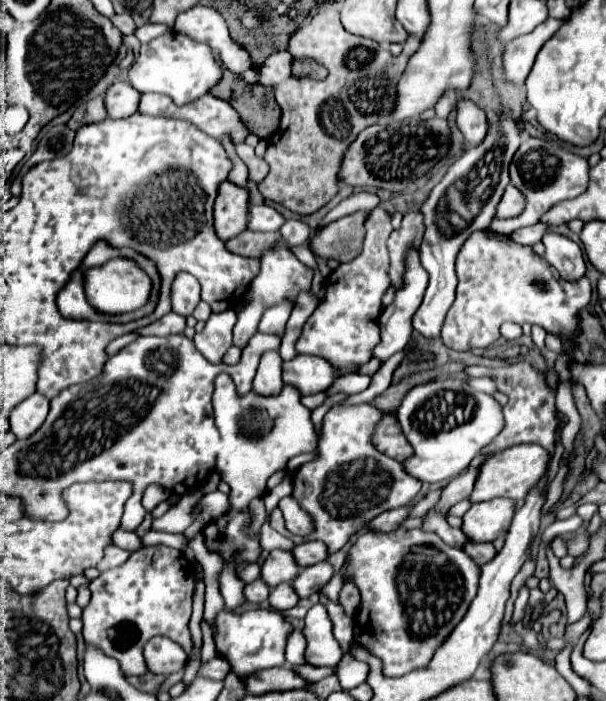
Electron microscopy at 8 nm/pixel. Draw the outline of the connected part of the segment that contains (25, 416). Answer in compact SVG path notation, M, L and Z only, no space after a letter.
M38 392L28 396L24 402L20 402L10 414L12 432L16 434L16 438L28 438L32 432L36 432L40 424L46 420L48 408L50 408L50 400Z

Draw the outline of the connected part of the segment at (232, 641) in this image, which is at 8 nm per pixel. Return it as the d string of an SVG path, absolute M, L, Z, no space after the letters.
M258 608L258 610L248 610L242 614L224 610L224 612L220 612L220 616L216 616L214 642L216 642L218 654L224 656L232 664L232 670L238 676L246 678L254 672L286 664L284 648L286 648L286 640L292 630L294 630L292 624L278 610Z

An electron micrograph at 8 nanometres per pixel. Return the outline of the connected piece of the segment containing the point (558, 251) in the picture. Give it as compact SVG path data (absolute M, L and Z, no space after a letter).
M546 232L544 236L544 246L546 246L546 260L560 272L562 280L574 282L584 276L586 266L582 258L582 250L576 242L570 238L556 234L556 232Z

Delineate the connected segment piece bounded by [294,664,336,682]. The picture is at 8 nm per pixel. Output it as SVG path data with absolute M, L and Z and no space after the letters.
M306 664L304 668L294 668L294 670L298 674L302 674L310 682L318 682L318 680L322 680L322 678L326 678L326 676L336 672L336 668L316 668L316 666L310 666L310 664Z

